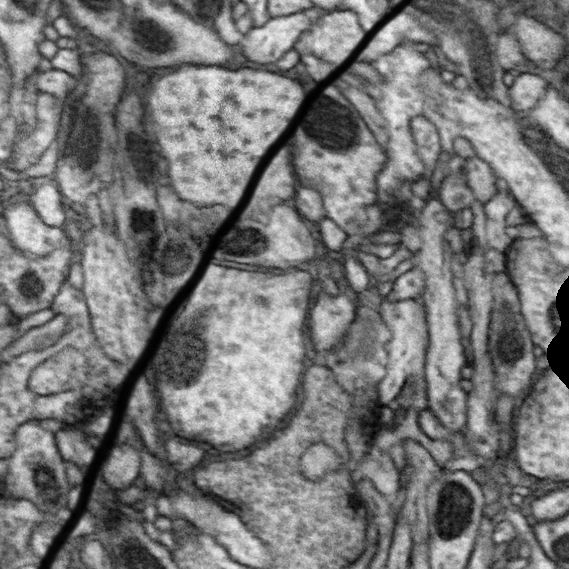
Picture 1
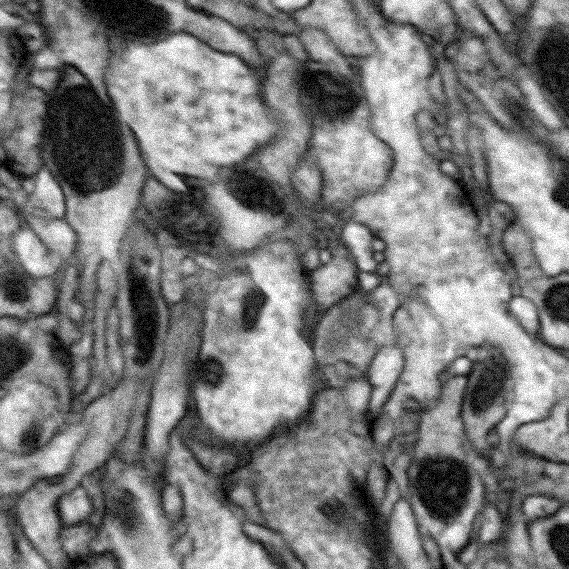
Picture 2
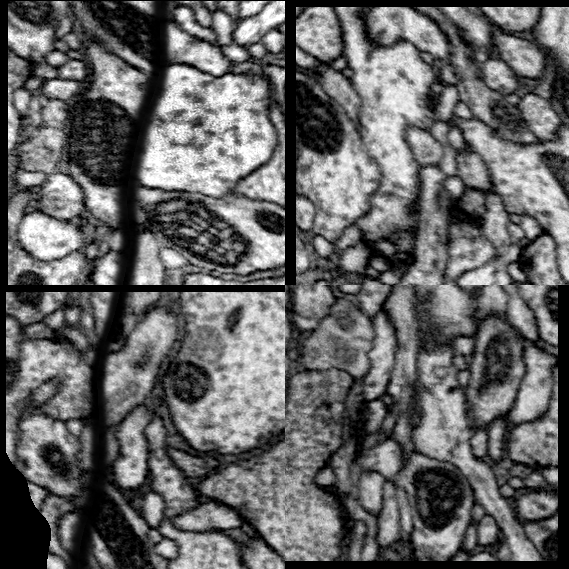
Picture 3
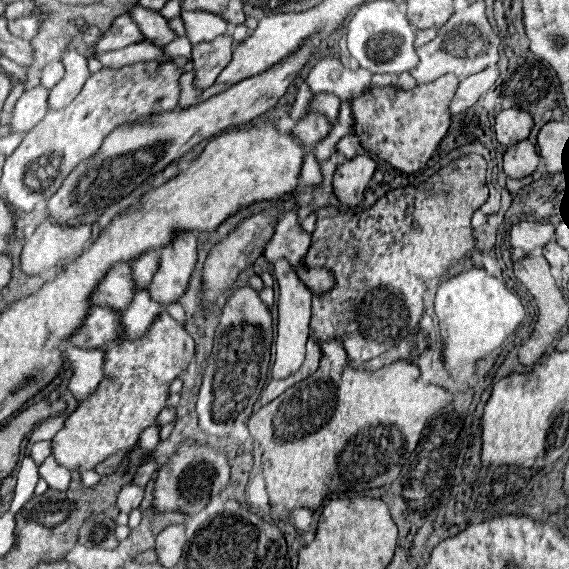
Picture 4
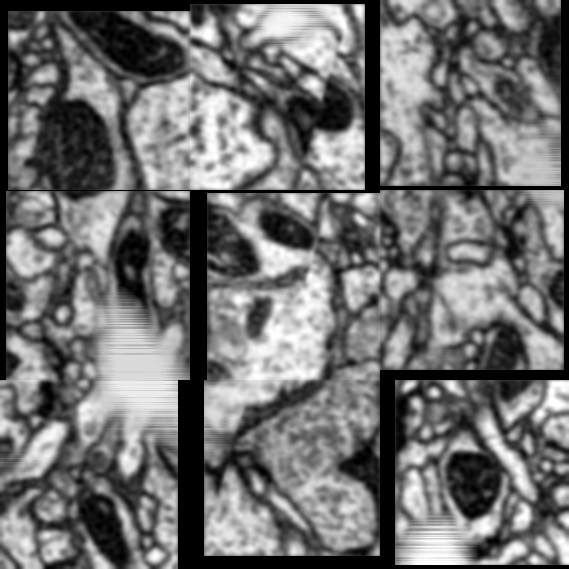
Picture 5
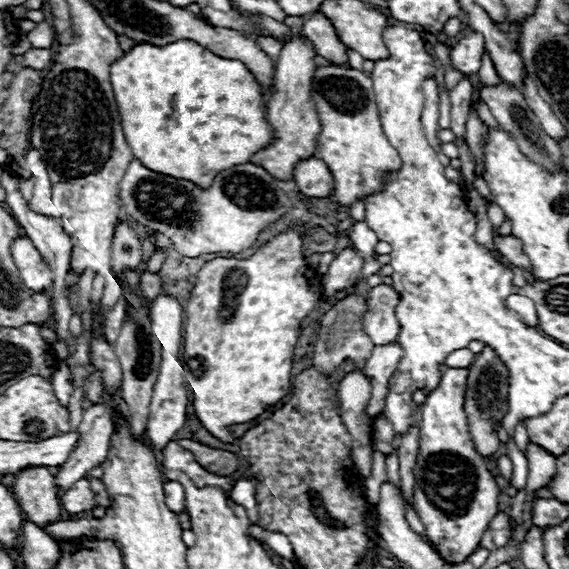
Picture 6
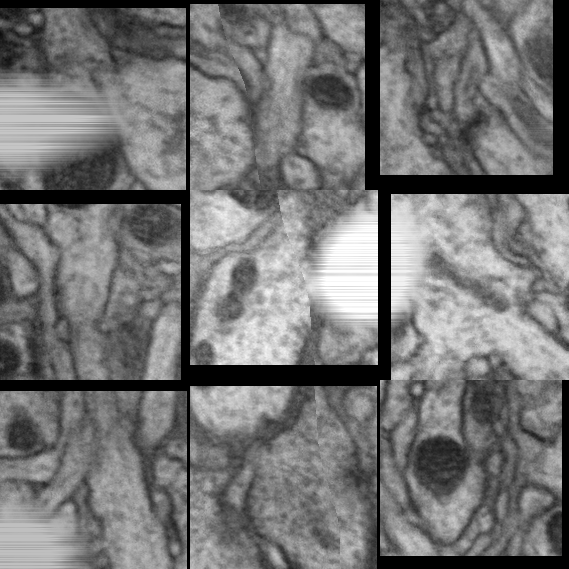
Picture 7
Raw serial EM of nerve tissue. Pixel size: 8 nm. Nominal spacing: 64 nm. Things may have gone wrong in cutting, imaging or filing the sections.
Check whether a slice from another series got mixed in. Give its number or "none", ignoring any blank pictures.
4

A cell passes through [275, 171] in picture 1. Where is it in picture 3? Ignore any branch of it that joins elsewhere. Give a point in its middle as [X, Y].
[274, 182]

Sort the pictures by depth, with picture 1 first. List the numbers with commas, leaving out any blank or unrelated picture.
1, 3, 5, 2, 6, 7

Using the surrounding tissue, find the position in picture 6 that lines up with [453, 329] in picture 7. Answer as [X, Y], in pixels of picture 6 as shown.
[434, 319]

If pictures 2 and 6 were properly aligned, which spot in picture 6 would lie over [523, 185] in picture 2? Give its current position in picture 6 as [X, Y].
[521, 194]

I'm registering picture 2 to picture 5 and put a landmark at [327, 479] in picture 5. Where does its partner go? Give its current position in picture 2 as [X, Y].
[318, 518]

